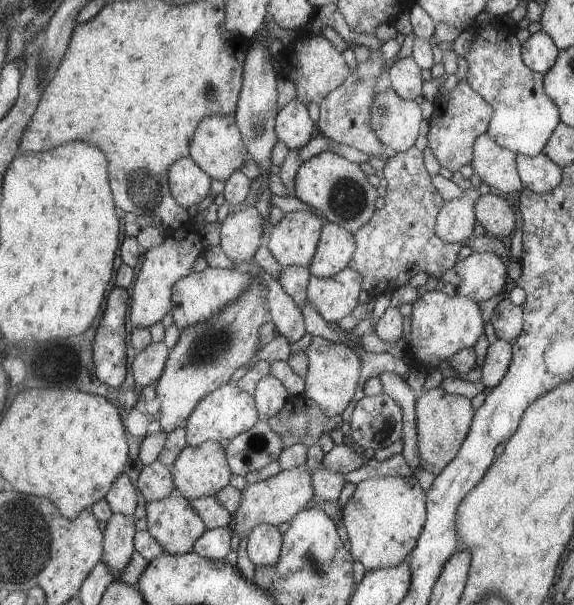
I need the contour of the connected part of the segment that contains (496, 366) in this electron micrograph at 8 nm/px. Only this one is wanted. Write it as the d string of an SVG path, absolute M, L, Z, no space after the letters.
M499 339L489 344L484 364L482 365L481 382L487 390L493 389L507 373L512 360L512 342Z

